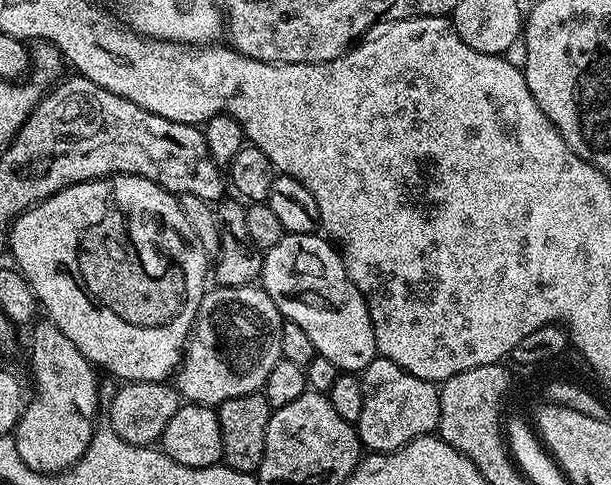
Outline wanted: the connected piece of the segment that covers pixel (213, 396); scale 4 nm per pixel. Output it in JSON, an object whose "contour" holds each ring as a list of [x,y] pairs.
{"contour":[[[259,284],[209,288],[192,320],[184,356],[174,374],[176,392],[193,405],[219,407],[226,399],[263,390],[270,367],[282,360],[284,323],[274,299]]]}

